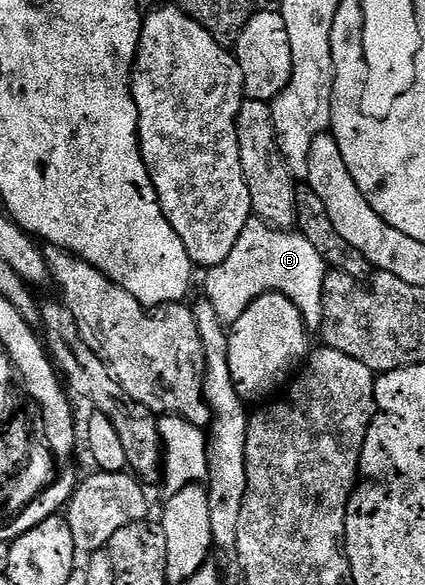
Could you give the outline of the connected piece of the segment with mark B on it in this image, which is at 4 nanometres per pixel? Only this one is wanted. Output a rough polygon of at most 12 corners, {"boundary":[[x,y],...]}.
{"boundary":[[253,218],[203,295],[231,326],[259,296],[322,322],[326,262],[299,231]]}

